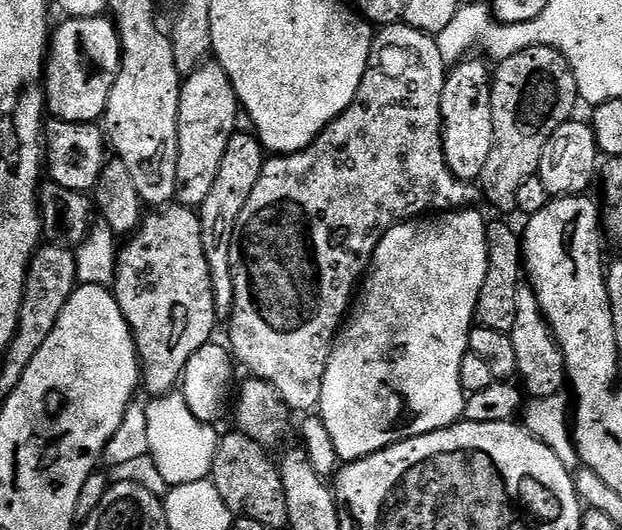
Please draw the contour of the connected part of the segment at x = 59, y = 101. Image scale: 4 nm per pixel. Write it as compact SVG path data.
M104 16L94 18L68 18L60 29L53 31L48 45L48 55L44 66L44 103L49 117L65 120L66 122L78 122L79 124L91 124L99 121L104 115L110 90L118 78L120 69L120 36L116 32L115 23Z

